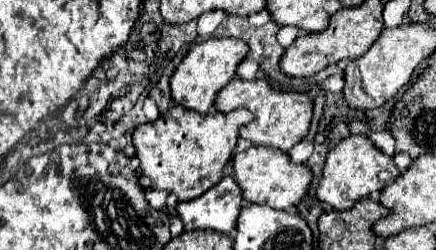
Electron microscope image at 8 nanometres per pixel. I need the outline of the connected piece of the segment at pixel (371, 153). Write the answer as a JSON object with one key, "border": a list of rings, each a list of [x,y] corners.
{"border":[[[348,136],[328,152],[316,194],[320,202],[330,204],[334,210],[346,210],[370,192],[390,186],[396,178],[398,170],[390,156],[382,154],[366,136]]]}

